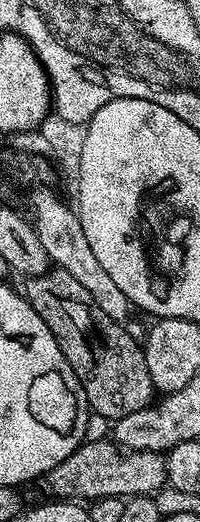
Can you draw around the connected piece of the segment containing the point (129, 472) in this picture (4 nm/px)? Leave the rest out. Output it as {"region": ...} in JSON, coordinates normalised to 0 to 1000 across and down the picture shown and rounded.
{"region":[[[480,841],[420,843],[345,872],[345,879],[305,879],[265,902],[245,902],[225,916],[235,937],[275,956],[410,956],[460,964],[505,952],[585,952],[650,956],[770,946],[820,935],[845,921],[845,893],[810,868],[705,864],[585,864],[570,843]]]}

